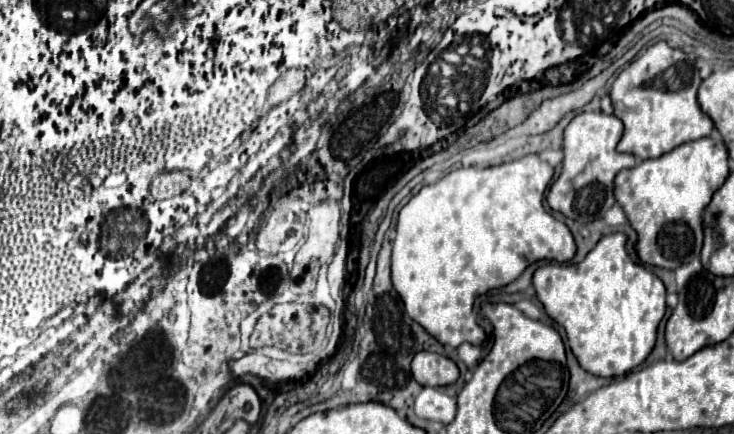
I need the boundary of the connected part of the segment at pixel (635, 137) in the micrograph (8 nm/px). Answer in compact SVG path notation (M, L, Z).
M666 41L648 47L644 55L634 59L618 75L610 91L614 115L624 123L624 137L618 143L618 151L632 153L644 161L660 157L686 141L710 137L714 123L696 99L700 83L700 73L688 53L672 49Z

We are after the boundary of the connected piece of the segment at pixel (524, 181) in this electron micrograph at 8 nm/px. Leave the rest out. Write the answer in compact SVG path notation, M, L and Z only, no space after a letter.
M526 155L518 161L510 161L510 163L500 163L500 165L494 165L494 167L486 167L486 169L478 169L478 167L462 167L462 169L456 169L448 175L444 175L438 183L434 185L426 185L420 189L420 193L416 193L402 209L400 209L400 215L398 215L398 225L396 225L396 239L392 241L392 283L396 285L396 291L398 295L402 297L404 301L404 307L406 307L406 313L416 321L420 323L432 337L436 337L442 345L450 345L450 347L458 347L462 343L472 343L472 345L482 345L484 341L484 329L474 321L472 317L472 305L474 305L474 299L481 295L486 294L496 287L504 287L508 283L512 283L514 279L520 277L520 273L540 261L540 259L548 259L548 261L558 261L558 263L566 263L570 261L574 255L576 255L576 243L574 243L574 237L570 233L570 229L554 219L546 209L544 209L544 191L548 187L548 183L552 181L552 175L554 175L554 169L542 161L538 155Z

